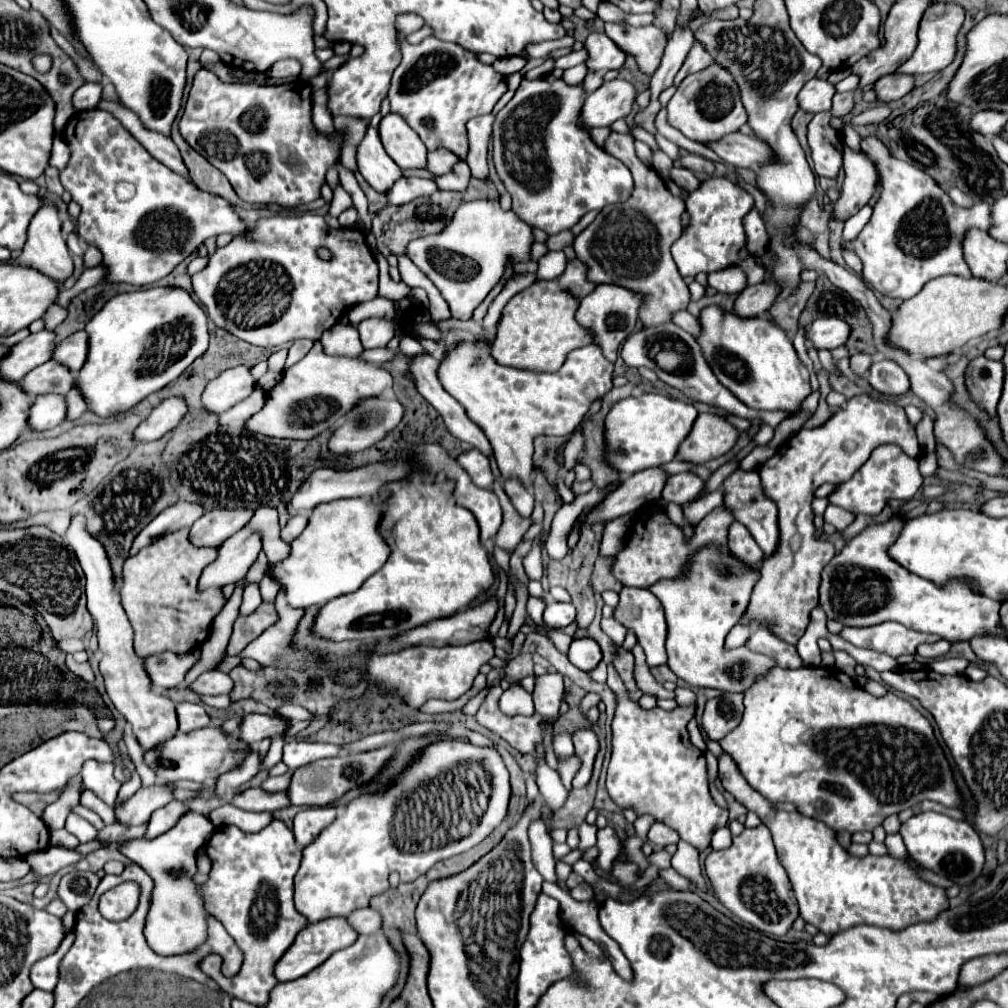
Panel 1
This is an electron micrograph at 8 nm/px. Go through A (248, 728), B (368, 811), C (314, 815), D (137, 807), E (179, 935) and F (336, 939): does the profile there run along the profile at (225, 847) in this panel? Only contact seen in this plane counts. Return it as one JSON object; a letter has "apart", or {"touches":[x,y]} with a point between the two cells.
{"A":"apart","B":{"touches":[293,890]},"C":{"touches":[295,839]},"D":"apart","E":{"touches":[202,899]},"F":{"touches":[283,953]}}

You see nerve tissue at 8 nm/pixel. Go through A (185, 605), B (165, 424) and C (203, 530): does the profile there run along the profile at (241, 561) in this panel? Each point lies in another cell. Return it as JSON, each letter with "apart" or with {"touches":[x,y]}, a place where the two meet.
{"A":{"touches":[201,574]},"B":"apart","C":{"touches":[231,535]}}

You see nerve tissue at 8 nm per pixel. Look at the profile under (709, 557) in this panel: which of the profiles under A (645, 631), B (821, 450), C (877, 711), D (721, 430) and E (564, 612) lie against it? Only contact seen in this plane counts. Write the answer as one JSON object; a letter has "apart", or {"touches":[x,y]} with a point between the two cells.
{"A":{"touches":[665,621]},"B":{"touches":[750,597]},"C":{"touches":[758,676]},"D":"apart","E":"apart"}

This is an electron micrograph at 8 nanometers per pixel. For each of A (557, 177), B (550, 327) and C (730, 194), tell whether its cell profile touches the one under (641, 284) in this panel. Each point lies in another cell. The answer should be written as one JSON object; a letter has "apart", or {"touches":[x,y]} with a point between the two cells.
{"A":{"touches":[628,172]},"B":{"touches":[587,270]},"C":{"touches":[672,255]}}

